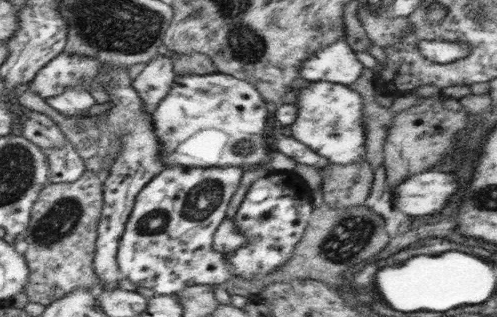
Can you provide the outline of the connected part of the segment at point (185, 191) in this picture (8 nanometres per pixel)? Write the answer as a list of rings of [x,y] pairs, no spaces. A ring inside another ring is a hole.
[[[183,165],[175,166],[167,167],[139,194],[123,234],[122,248],[119,249],[119,265],[123,275],[138,286],[153,289],[157,295],[179,294],[191,286],[222,285],[234,276],[226,254],[214,249],[214,235],[227,217],[227,205],[240,186],[243,171],[235,165],[211,168],[191,166],[191,169]]]

